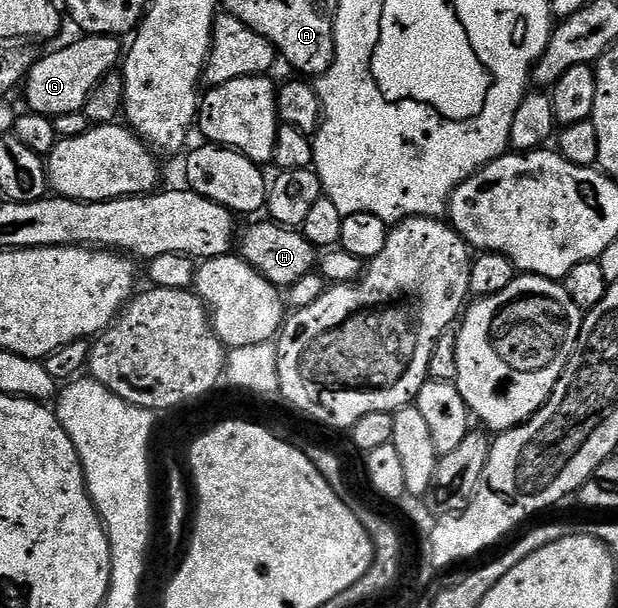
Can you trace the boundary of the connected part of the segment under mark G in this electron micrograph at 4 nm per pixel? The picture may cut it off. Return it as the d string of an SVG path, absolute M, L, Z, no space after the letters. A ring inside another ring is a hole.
M89 35L79 37L76 43L63 47L60 51L51 51L47 56L36 58L27 73L28 112L37 115L64 115L74 111L82 111L96 85L112 74L121 63L120 40L110 35Z

